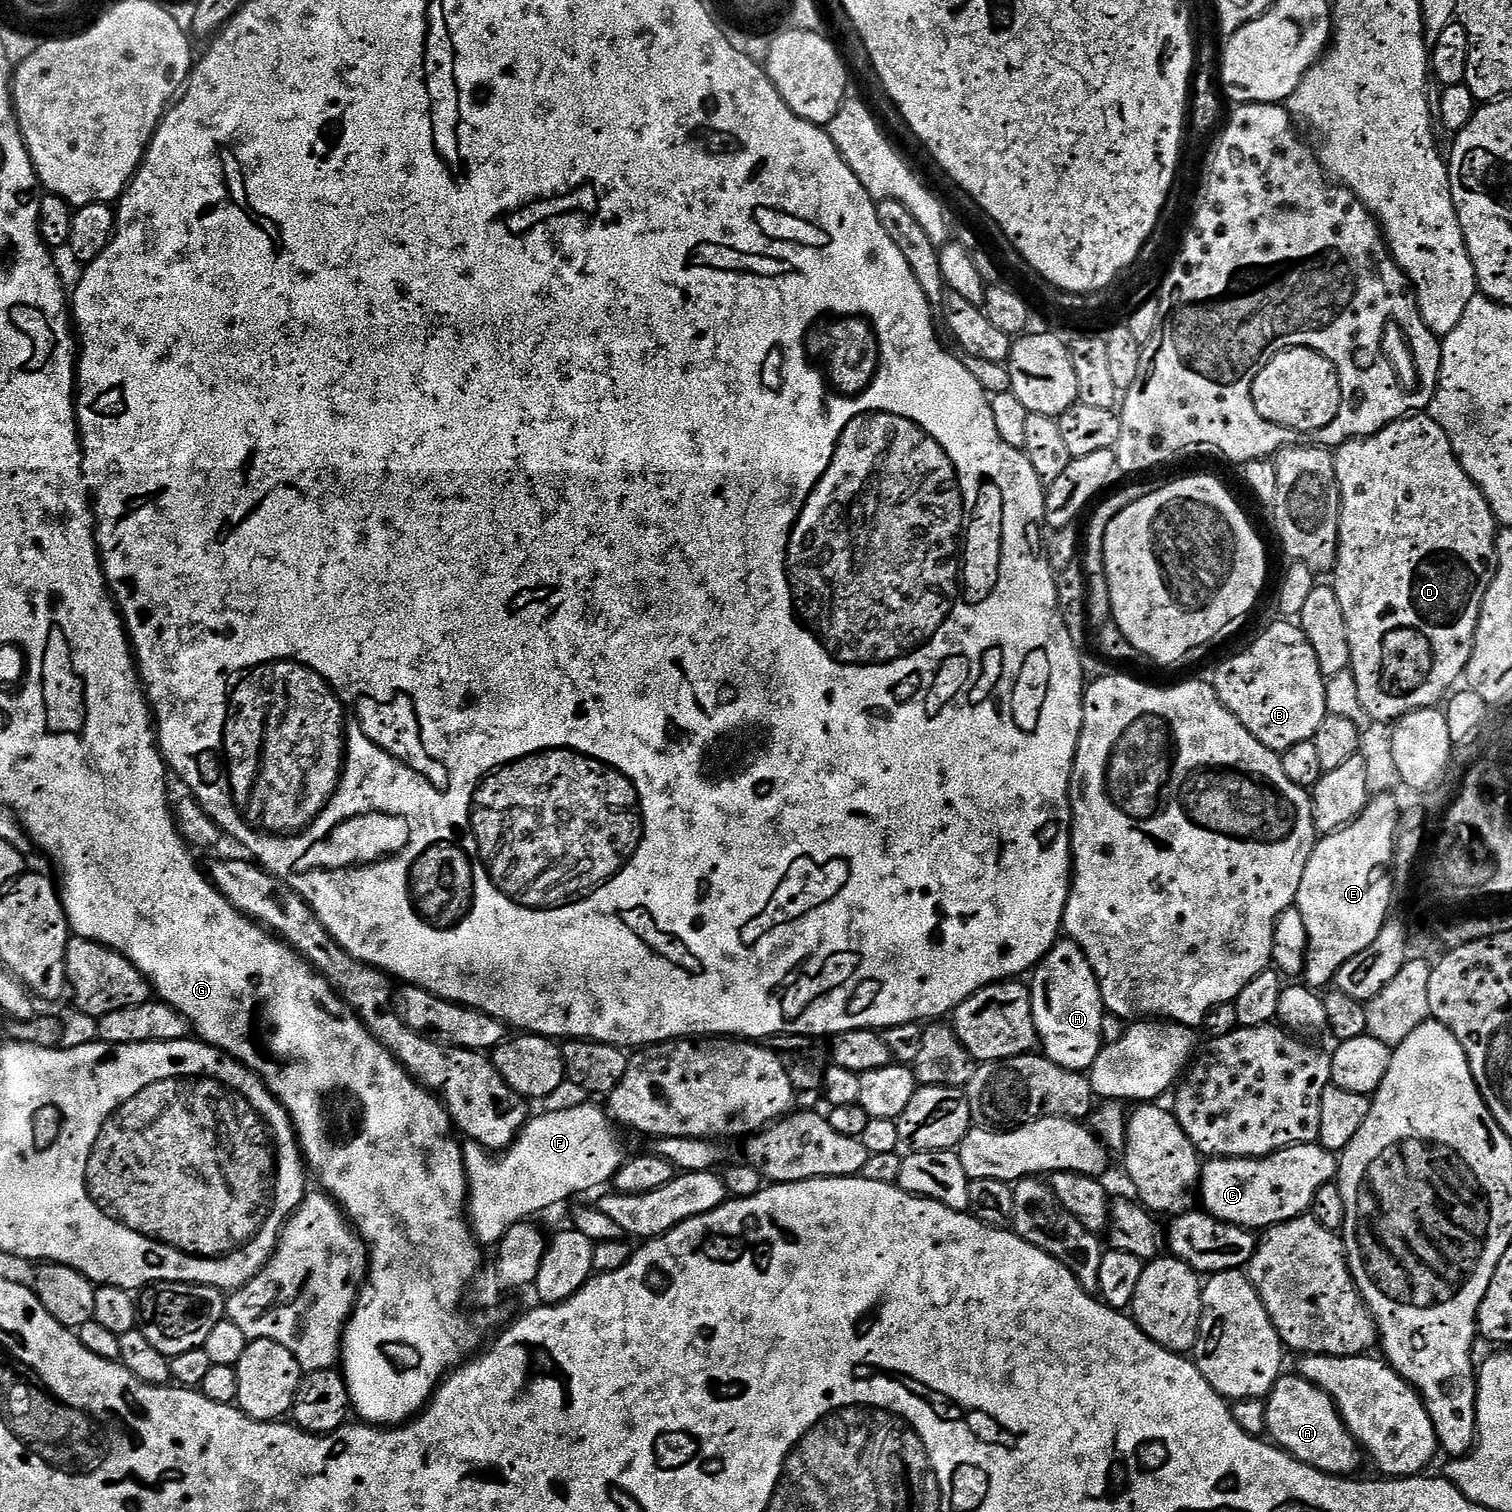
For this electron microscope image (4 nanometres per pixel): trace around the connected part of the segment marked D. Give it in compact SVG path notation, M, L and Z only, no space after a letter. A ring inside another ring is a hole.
M1409 414L1402 420L1395 420L1393 424L1386 425L1372 436L1348 440L1335 449L1334 455L1340 487L1340 537L1336 551L1336 567L1330 584L1336 589L1338 603L1342 605L1342 614L1346 618L1346 634L1350 638L1352 659L1350 669L1357 683L1358 698L1373 722L1395 722L1420 708L1437 707L1457 687L1456 679L1459 681L1463 677L1470 662L1482 602L1496 573L1498 521L1482 490L1468 477L1466 470L1457 460L1450 446L1450 438L1446 438L1442 426L1438 426L1438 422L1434 422L1427 414Z

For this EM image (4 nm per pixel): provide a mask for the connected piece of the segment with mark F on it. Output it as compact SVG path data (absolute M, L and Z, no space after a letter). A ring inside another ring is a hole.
M576 1104L545 1116L533 1115L511 1148L501 1155L504 1156L501 1160L495 1160L492 1157L495 1155L481 1144L463 1145L470 1189L470 1223L481 1245L499 1245L516 1224L536 1218L539 1212L579 1192L592 1192L615 1177L625 1162L626 1153L616 1137L617 1129L609 1113L600 1108Z

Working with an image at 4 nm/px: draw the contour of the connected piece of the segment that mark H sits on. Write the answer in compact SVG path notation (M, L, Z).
M1061 939L1040 961L1032 978L1030 991L1034 1026L1043 1055L1071 1072L1091 1069L1102 1049L1100 1039L1104 1036L1106 1009L1100 984L1086 954L1074 941Z

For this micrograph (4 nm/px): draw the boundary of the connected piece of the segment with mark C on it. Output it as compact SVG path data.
M1316 1143L1314 1144L1296 1144L1292 1148L1283 1148L1277 1152L1271 1152L1269 1156L1261 1156L1259 1158L1212 1158L1207 1161L1201 1167L1200 1170L1200 1182L1198 1185L1198 1200L1202 1203L1203 1211L1212 1216L1216 1220L1221 1220L1227 1224L1237 1224L1240 1228L1246 1228L1249 1230L1267 1230L1272 1227L1273 1224L1281 1224L1287 1220L1293 1220L1299 1216L1305 1215L1311 1209L1314 1202L1314 1194L1318 1194L1320 1189L1320 1180L1324 1180L1324 1176L1328 1176L1328 1172L1338 1172L1338 1164L1328 1164L1328 1168L1320 1168L1320 1156L1325 1156L1326 1149L1322 1149L1320 1152L1316 1152Z

